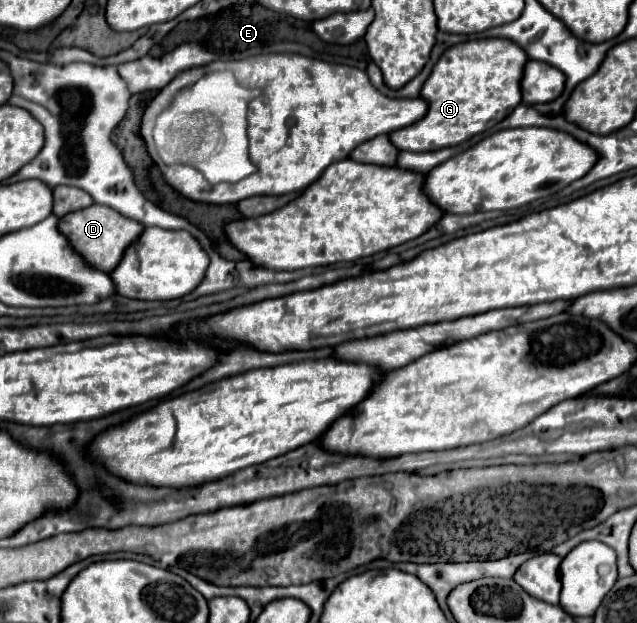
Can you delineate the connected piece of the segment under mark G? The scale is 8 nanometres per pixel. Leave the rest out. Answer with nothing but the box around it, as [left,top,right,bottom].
[390,38,526,152]

